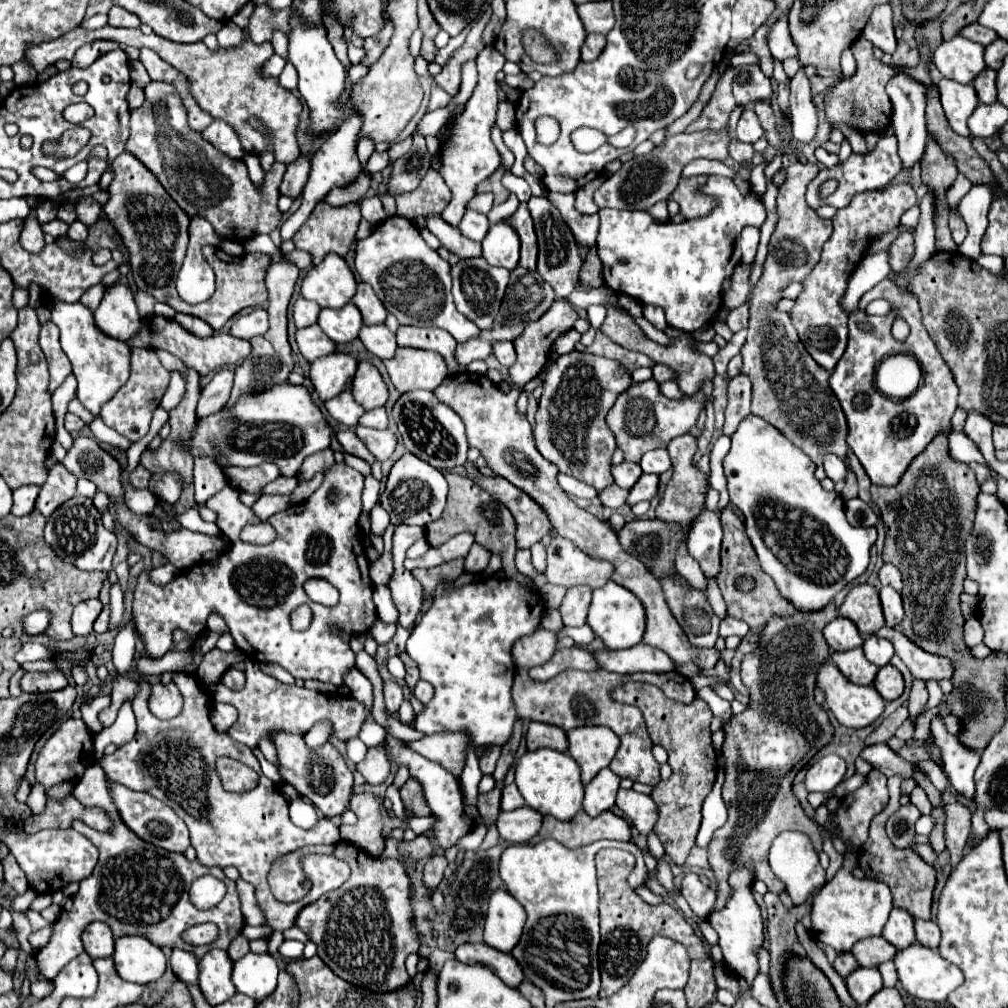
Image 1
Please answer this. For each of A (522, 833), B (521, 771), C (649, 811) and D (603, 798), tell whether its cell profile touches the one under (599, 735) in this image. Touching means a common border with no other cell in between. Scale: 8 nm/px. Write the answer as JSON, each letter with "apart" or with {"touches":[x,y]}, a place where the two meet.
{"A":"apart","B":{"touches":[578,766]},"C":"apart","D":{"touches":[595,775]}}

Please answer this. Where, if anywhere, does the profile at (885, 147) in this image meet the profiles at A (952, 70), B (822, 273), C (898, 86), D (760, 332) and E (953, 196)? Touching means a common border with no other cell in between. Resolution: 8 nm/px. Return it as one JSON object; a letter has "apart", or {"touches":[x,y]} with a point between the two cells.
{"A":"apart","B":{"touches":[862,192]},"C":{"touches":[898,152]},"D":{"touches":[806,192]},"E":"apart"}

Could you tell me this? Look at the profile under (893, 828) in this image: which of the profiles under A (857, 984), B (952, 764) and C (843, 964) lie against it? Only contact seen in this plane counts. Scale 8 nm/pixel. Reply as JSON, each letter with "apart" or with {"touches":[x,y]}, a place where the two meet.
{"A":"apart","B":"apart","C":"apart"}

